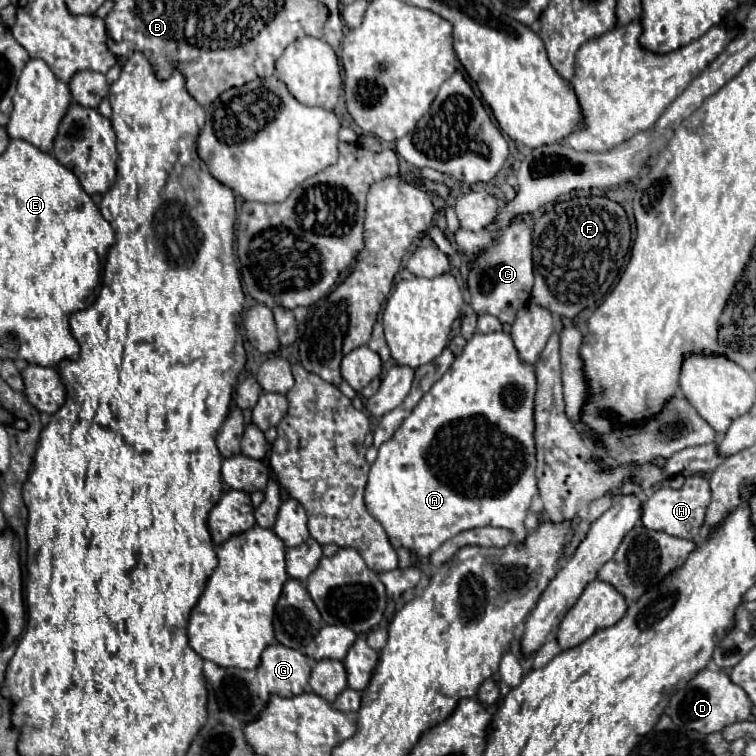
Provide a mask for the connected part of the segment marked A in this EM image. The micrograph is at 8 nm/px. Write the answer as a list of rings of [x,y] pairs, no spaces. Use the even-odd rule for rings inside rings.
[[[492,332],[492,334],[474,334],[460,356],[456,356],[456,360],[452,362],[452,366],[448,368],[448,372],[422,396],[422,400],[418,402],[418,406],[412,410],[412,414],[402,422],[402,426],[396,430],[396,434],[384,442],[378,448],[378,458],[370,468],[368,474],[368,484],[366,484],[366,506],[368,512],[384,526],[388,540],[394,548],[408,548],[412,550],[416,556],[430,556],[434,550],[440,548],[442,542],[454,538],[458,532],[470,530],[470,528],[480,528],[480,526],[500,526],[500,528],[508,528],[514,534],[514,542],[522,544],[526,540],[526,530],[524,530],[524,522],[532,504],[534,494],[538,494],[536,488],[536,450],[534,450],[534,392],[536,392],[536,374],[534,374],[534,366],[526,364],[518,358],[516,348],[512,344],[510,334],[504,332]]]

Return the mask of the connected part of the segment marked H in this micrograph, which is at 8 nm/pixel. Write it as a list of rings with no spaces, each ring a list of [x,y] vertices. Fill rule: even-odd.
[[[688,476],[684,486],[680,490],[674,490],[670,486],[658,488],[652,496],[646,498],[642,506],[642,524],[650,530],[662,530],[676,538],[696,540],[704,526],[704,514],[710,504],[710,486],[704,476]]]

